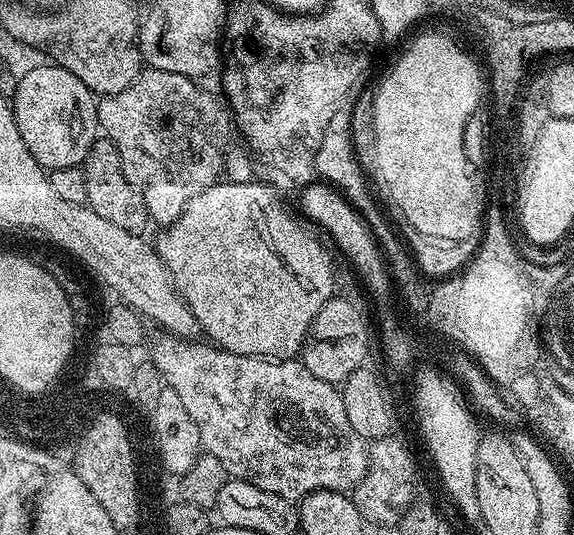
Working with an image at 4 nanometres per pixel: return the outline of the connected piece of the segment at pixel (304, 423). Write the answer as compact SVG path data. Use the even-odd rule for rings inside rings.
M161 335L153 345L151 363L160 371L162 382L179 395L195 427L199 427L204 452L219 459L230 478L263 487L263 491L294 503L315 491L349 493L356 489L369 466L369 450L366 438L360 437L347 420L347 407L343 407L338 386L315 379L297 359L235 355L212 343L197 343Z

